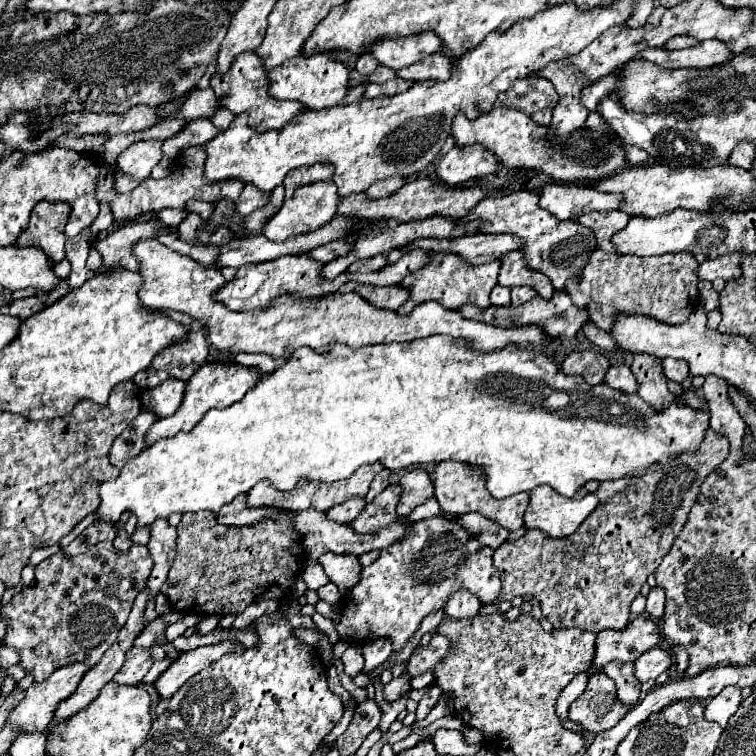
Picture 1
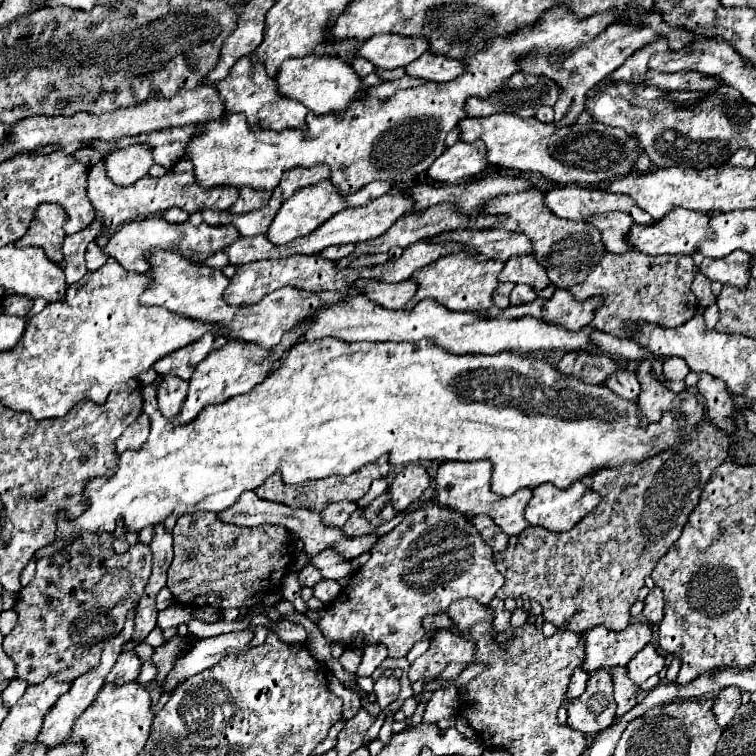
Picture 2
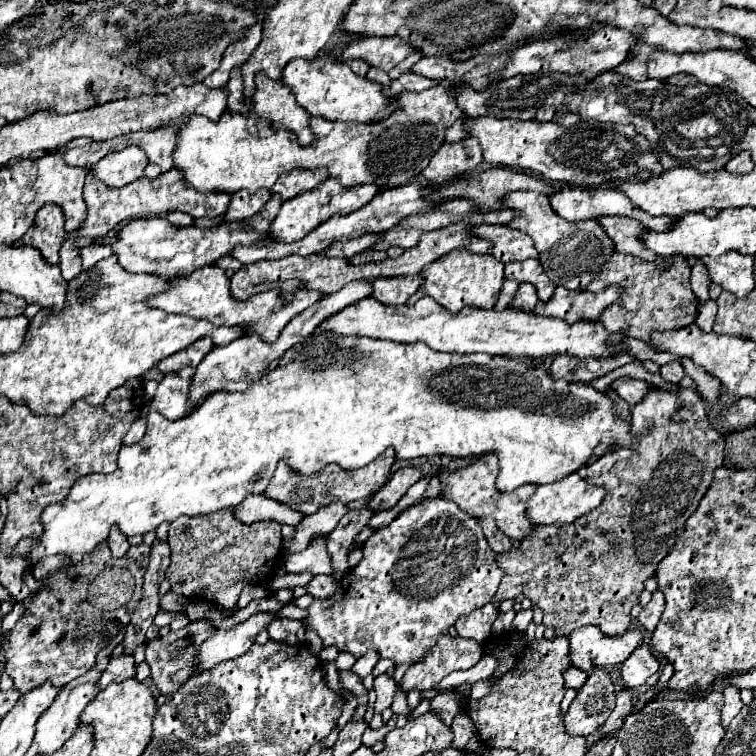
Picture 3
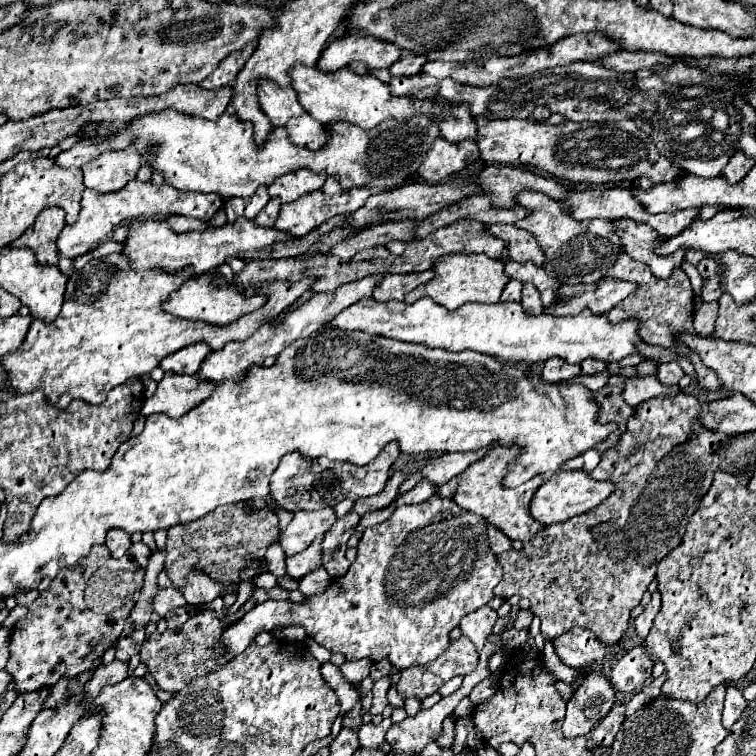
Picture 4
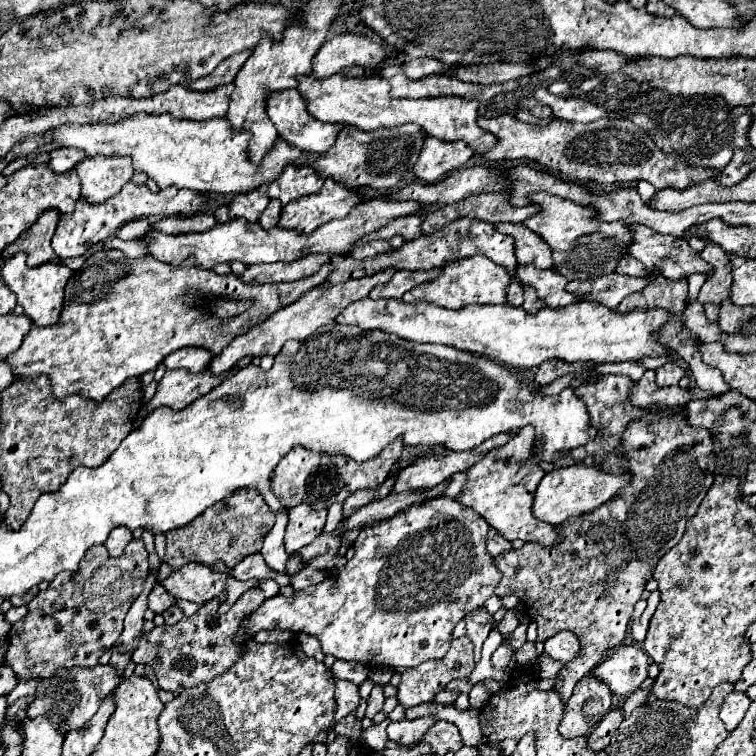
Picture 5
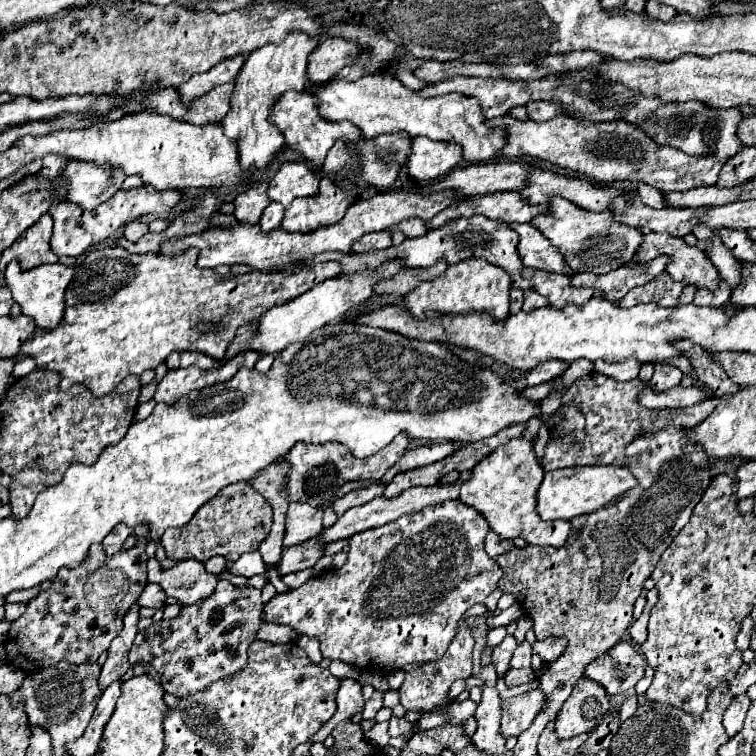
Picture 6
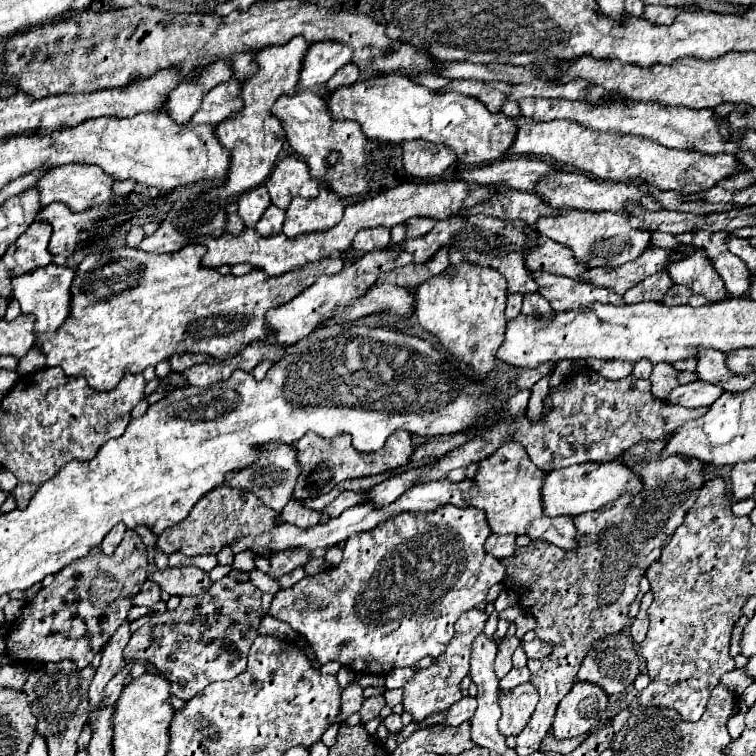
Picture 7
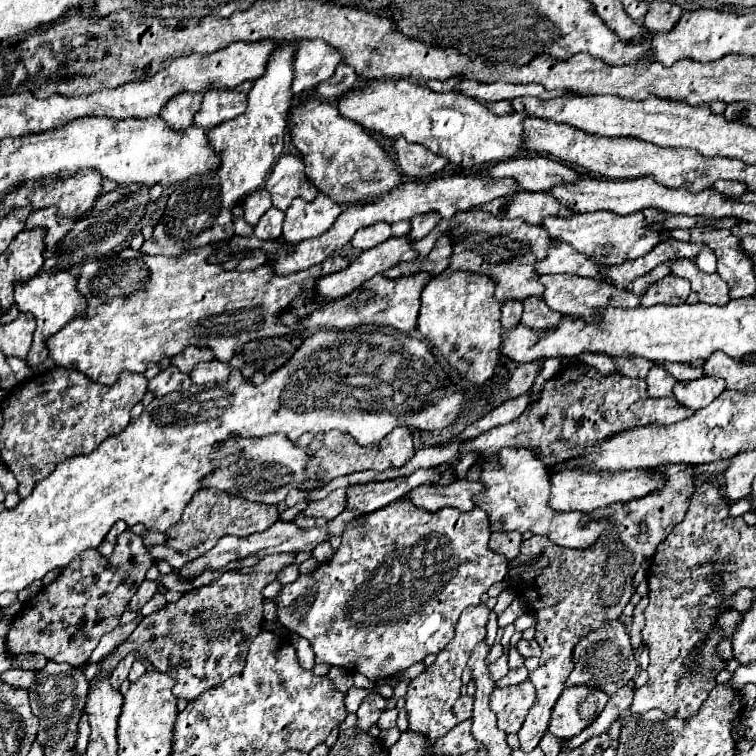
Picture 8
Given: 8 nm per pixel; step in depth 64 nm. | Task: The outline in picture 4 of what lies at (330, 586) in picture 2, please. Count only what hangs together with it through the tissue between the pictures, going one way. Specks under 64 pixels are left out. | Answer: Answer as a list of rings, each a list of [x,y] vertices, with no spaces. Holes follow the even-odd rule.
[[[324,568],[312,570],[308,574],[304,574],[302,578],[298,578],[298,590],[302,594],[314,594],[314,592],[322,592],[328,584],[330,584],[330,574]]]

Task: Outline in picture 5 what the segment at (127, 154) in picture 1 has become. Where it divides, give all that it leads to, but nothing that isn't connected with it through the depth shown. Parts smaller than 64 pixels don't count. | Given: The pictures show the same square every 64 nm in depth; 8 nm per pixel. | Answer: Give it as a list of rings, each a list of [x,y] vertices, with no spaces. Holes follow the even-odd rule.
[[[96,156],[78,162],[72,168],[80,178],[80,198],[88,204],[100,204],[120,192],[120,188],[132,178],[132,162],[122,156]]]

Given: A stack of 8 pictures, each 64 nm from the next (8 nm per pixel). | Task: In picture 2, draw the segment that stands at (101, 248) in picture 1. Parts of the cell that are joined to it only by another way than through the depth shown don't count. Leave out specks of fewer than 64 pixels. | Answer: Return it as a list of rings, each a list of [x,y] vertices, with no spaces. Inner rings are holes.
[[[146,218],[146,220],[128,222],[118,232],[114,232],[110,236],[110,242],[106,244],[106,252],[108,252],[108,256],[116,258],[126,270],[146,274],[150,270],[150,262],[146,258],[148,250],[176,252],[176,254],[184,256],[188,262],[192,262],[192,264],[202,264],[210,256],[214,256],[216,252],[224,252],[228,248],[228,244],[232,244],[238,238],[240,238],[240,234],[236,232],[236,228],[232,224],[208,226],[206,222],[202,222],[200,226],[192,226],[190,222],[170,224],[164,218]]]

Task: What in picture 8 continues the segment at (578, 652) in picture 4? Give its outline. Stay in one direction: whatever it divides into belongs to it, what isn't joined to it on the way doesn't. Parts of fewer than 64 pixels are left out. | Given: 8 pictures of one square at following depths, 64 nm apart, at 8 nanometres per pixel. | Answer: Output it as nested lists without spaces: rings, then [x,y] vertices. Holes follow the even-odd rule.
[[[520,640],[516,644],[516,650],[520,652],[520,656],[528,658],[528,656],[540,656],[540,646],[536,640]]]

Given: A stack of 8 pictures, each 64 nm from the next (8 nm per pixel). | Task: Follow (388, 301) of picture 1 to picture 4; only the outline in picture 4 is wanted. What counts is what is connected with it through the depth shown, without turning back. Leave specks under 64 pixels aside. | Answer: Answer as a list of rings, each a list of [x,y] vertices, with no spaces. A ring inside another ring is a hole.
[[[434,270],[426,272],[410,272],[410,274],[388,274],[384,276],[384,282],[374,288],[372,298],[378,302],[384,300],[404,300],[404,296],[414,290],[416,286],[432,280]]]

